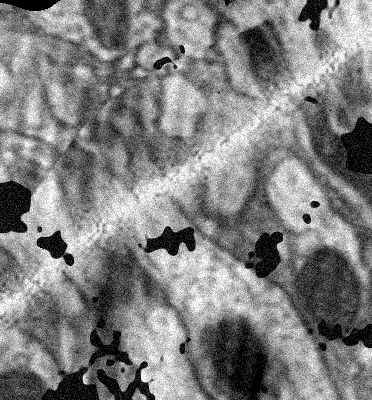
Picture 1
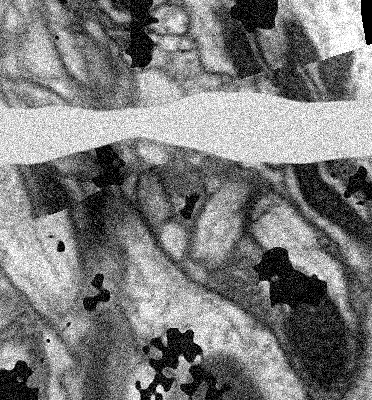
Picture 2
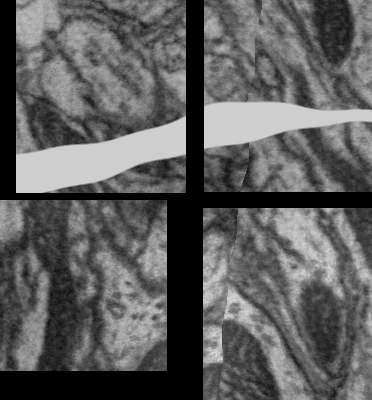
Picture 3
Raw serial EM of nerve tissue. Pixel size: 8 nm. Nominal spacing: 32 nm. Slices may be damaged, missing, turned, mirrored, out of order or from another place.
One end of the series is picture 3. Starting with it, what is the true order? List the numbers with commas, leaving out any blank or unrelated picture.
3, 2, 1

